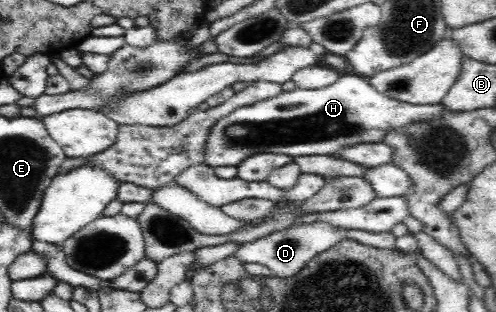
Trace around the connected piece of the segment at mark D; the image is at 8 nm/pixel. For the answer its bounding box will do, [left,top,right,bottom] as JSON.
[235,221,396,278]

